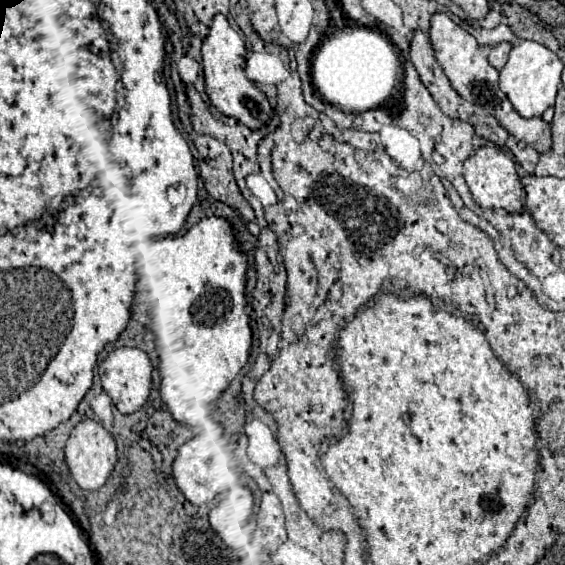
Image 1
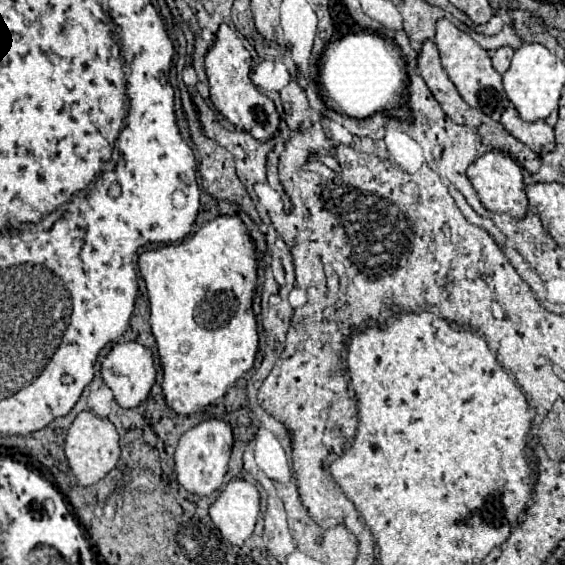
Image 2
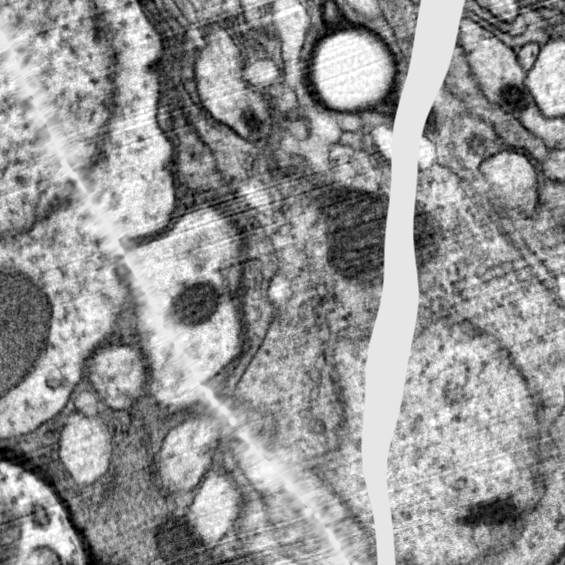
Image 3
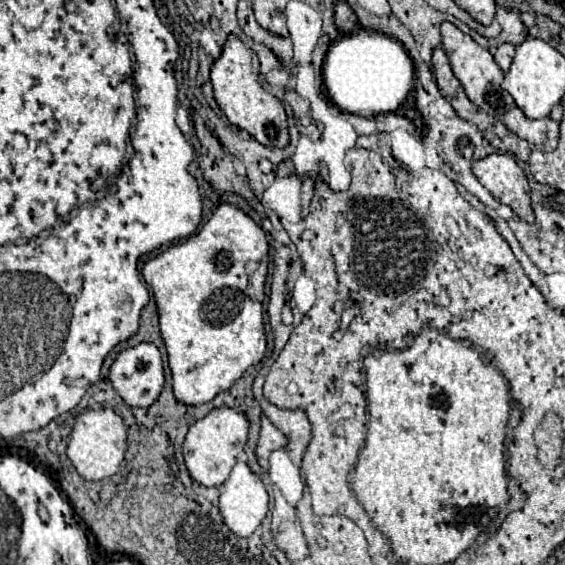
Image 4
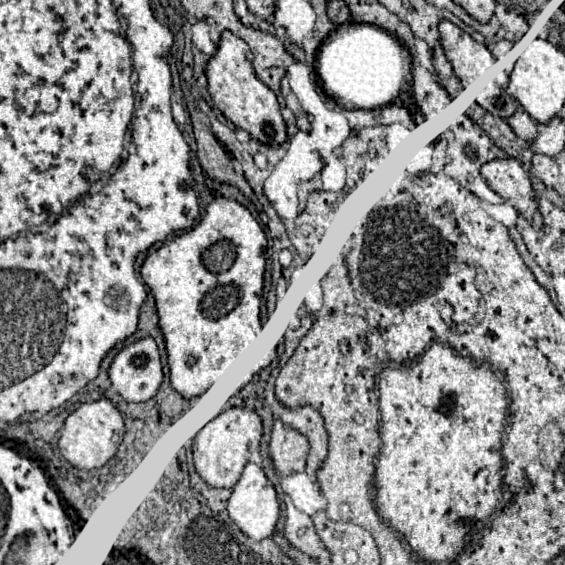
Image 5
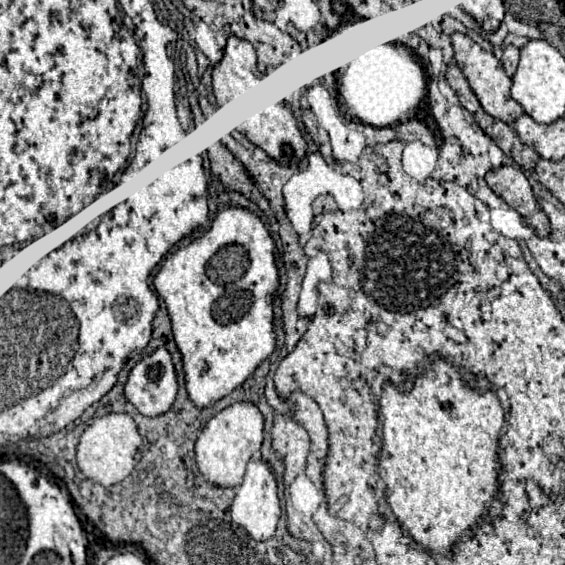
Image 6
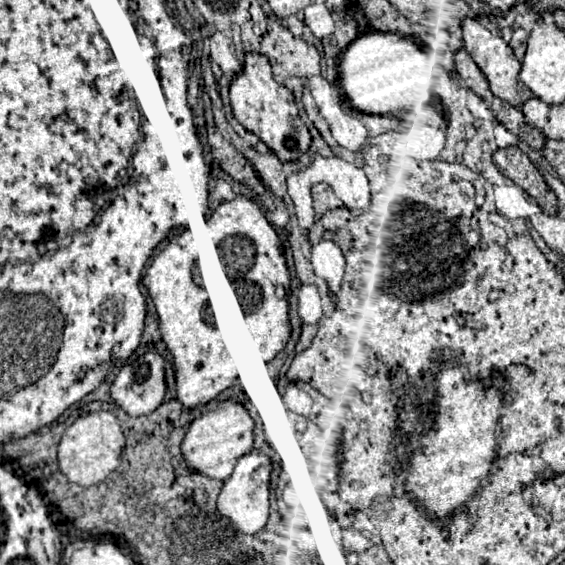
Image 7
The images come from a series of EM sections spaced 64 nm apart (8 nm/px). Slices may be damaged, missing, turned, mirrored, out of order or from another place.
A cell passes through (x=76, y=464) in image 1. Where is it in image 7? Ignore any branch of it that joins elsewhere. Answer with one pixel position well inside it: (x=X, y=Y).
(x=91, y=450)

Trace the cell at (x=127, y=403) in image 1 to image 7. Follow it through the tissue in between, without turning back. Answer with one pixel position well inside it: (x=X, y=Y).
(x=141, y=386)

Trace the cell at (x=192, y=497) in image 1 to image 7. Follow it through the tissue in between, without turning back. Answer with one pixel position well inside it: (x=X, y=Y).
(x=217, y=440)

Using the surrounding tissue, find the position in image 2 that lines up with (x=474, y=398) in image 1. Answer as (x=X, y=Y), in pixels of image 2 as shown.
(x=476, y=403)

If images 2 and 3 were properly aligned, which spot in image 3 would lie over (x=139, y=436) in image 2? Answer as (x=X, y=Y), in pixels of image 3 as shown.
(x=124, y=439)

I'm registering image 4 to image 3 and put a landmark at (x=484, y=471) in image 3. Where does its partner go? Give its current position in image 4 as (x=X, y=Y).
(x=471, y=474)

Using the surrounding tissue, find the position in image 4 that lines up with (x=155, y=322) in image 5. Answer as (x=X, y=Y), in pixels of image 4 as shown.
(x=160, y=327)

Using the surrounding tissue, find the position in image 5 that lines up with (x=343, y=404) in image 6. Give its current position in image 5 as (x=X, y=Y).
(x=349, y=408)

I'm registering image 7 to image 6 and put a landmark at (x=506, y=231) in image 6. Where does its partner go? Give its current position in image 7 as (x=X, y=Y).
(x=509, y=209)

